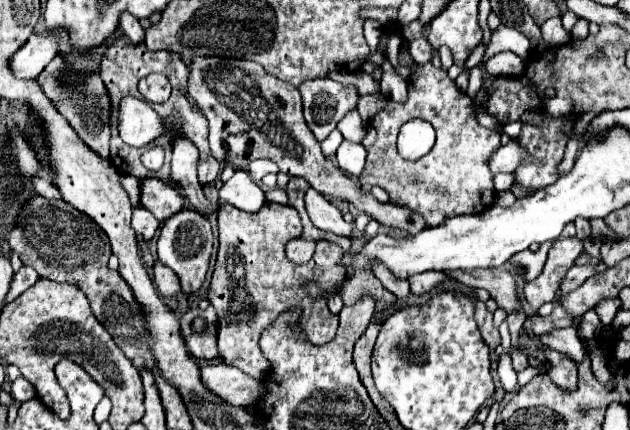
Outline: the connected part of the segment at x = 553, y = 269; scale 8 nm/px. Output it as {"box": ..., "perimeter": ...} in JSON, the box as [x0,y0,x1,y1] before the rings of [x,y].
{"box":[524,236,584,314],"perimeter":[[[576,236],[562,238],[552,244],[542,274],[524,286],[524,298],[530,304],[530,314],[538,312],[542,304],[554,300],[562,278],[566,276],[568,268],[574,266],[574,260],[582,250],[584,242]]]}

